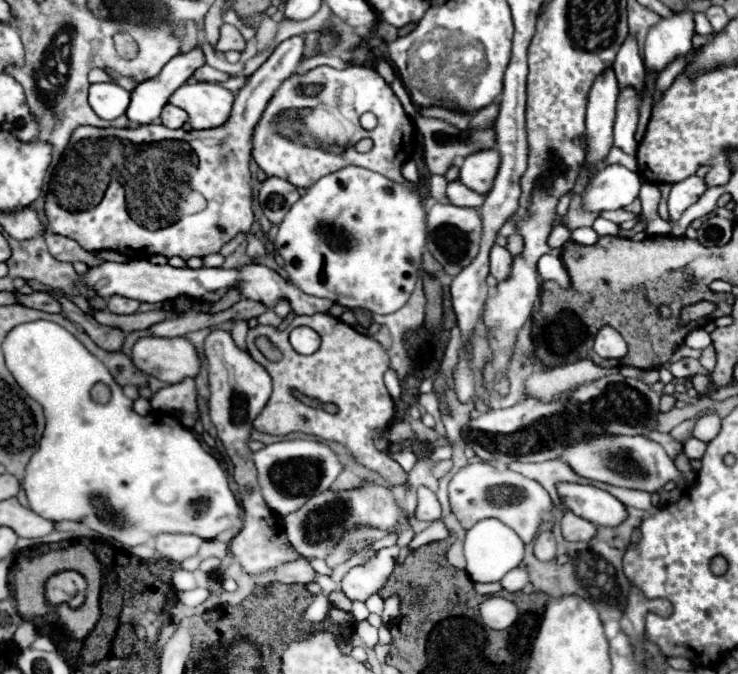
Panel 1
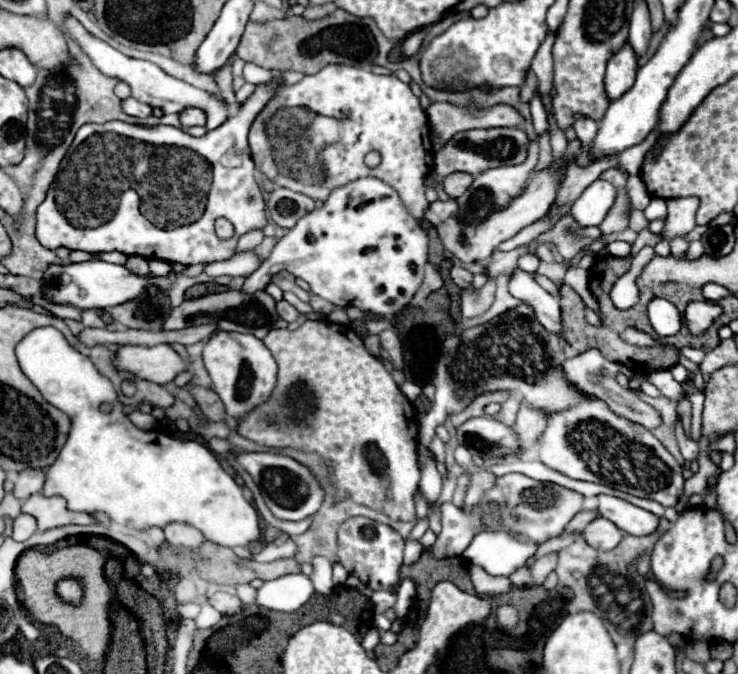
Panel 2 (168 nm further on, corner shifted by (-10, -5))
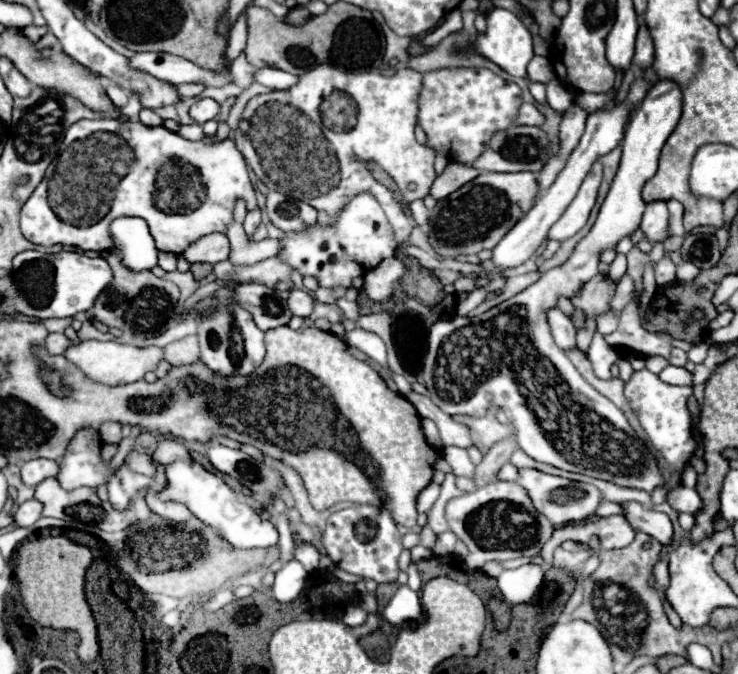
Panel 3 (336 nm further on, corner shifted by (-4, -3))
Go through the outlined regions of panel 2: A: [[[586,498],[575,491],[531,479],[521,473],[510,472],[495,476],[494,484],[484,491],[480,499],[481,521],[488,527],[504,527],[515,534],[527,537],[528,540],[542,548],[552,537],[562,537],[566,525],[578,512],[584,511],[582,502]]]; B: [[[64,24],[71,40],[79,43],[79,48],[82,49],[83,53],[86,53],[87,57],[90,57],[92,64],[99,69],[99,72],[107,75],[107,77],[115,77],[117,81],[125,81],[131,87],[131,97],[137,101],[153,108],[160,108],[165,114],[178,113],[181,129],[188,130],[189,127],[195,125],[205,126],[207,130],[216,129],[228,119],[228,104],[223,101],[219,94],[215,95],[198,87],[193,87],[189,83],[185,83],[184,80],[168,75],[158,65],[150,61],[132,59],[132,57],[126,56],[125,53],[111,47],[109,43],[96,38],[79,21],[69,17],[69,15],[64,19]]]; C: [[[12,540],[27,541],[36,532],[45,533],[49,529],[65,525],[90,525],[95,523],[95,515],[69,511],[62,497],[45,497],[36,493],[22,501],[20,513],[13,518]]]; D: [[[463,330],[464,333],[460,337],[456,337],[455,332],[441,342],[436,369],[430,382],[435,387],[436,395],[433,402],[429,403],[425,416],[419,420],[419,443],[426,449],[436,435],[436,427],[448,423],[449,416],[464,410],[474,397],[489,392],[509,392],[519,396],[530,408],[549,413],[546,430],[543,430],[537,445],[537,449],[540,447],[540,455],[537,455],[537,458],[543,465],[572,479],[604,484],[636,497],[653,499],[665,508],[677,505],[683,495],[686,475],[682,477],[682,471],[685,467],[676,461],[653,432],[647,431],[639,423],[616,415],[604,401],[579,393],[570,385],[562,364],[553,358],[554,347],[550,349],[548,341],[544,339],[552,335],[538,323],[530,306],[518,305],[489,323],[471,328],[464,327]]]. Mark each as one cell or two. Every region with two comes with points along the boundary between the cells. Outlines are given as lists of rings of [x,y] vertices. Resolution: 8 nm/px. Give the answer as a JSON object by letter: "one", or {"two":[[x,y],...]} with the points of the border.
{"A":"one","B":{"two":[[179,114],[187,107],[196,106],[206,117],[205,126]]},"C":{"two":[[20,513],[29,514],[33,518],[37,531]]},"D":"one"}

